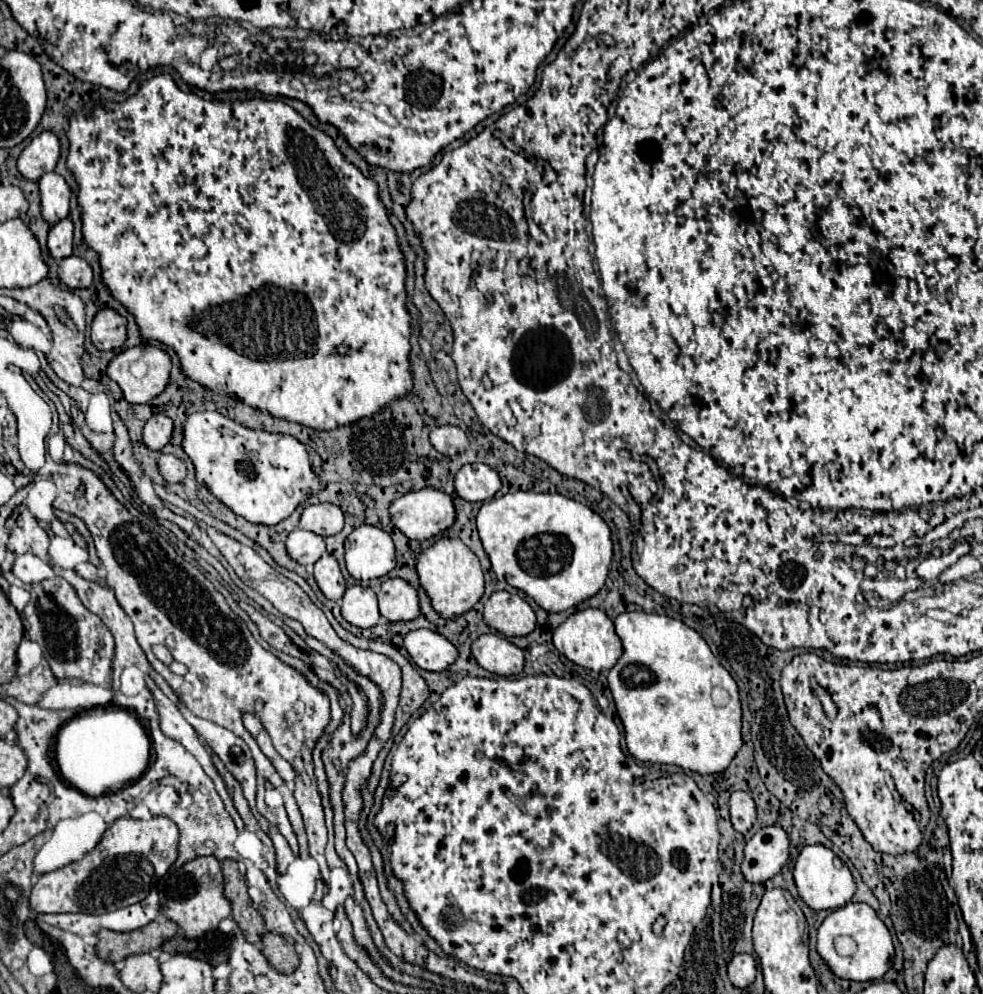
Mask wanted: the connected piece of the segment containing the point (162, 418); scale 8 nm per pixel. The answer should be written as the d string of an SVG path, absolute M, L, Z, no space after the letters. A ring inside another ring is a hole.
M153 415L143 429L143 441L149 449L163 449L169 441L171 441L171 433L173 433L173 419L167 415Z

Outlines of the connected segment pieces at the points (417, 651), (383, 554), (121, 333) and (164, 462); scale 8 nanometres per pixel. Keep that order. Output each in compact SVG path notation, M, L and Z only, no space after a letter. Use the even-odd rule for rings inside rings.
M431 629L407 633L405 649L413 661L427 671L445 671L459 657L457 647L445 635Z
M373 525L357 527L345 541L345 563L357 581L387 575L395 569L395 545L391 535Z
M101 309L91 327L91 341L101 351L119 349L127 339L127 319L115 309Z
M169 453L169 455L161 455L159 473L165 477L167 483L181 483L187 475L187 467L177 455Z

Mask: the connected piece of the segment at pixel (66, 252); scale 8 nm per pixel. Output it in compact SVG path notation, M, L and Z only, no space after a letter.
M65 217L51 227L47 245L49 245L49 251L55 259L63 259L63 257L71 255L71 247L73 247L73 221L71 221L71 217Z

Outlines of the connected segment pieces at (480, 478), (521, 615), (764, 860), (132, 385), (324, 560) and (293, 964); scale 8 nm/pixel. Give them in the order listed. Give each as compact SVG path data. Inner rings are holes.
M485 463L463 465L455 477L455 489L467 501L489 501L501 489L501 477Z
M497 591L487 599L483 617L489 627L497 629L505 637L529 635L537 625L529 603L507 591Z
M767 825L759 829L745 845L745 859L741 869L751 883L765 883L775 877L789 859L791 835L781 825Z
M139 345L125 349L117 357L113 357L113 361L107 367L107 375L123 389L125 399L133 405L147 403L159 393L163 393L163 389L169 385L169 373L171 373L171 357L167 351L155 345Z
M325 553L317 563L315 563L315 581L319 585L319 589L323 591L323 595L327 599L333 599L333 601L341 601L343 593L345 593L345 579L343 579L343 573L339 569L339 563L333 555Z
M267 933L263 937L263 953L269 963L283 973L293 973L299 967L299 955L293 943L287 943L281 935Z

